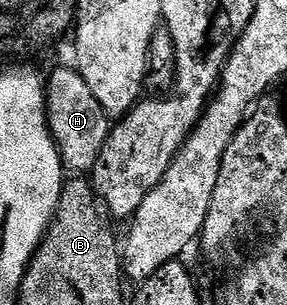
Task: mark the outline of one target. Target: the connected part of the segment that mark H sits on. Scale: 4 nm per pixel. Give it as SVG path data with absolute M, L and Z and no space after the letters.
M77 68L58 69L45 82L46 87L46 122L50 125L50 134L58 144L58 154L62 157L62 164L71 174L86 175L98 164L104 143L108 139L112 128L111 118L107 117L104 107L96 103L96 95L88 88L88 83L78 74Z

